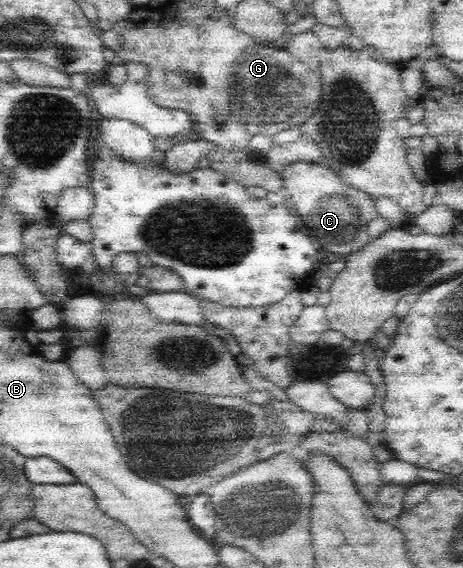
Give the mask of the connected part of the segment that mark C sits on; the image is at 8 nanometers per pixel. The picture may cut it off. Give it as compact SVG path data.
M305 160L287 164L281 172L284 188L290 195L288 205L301 221L306 231L321 246L322 252L331 252L341 257L363 249L371 243L367 227L377 217L376 202L347 184L331 169L319 162Z

